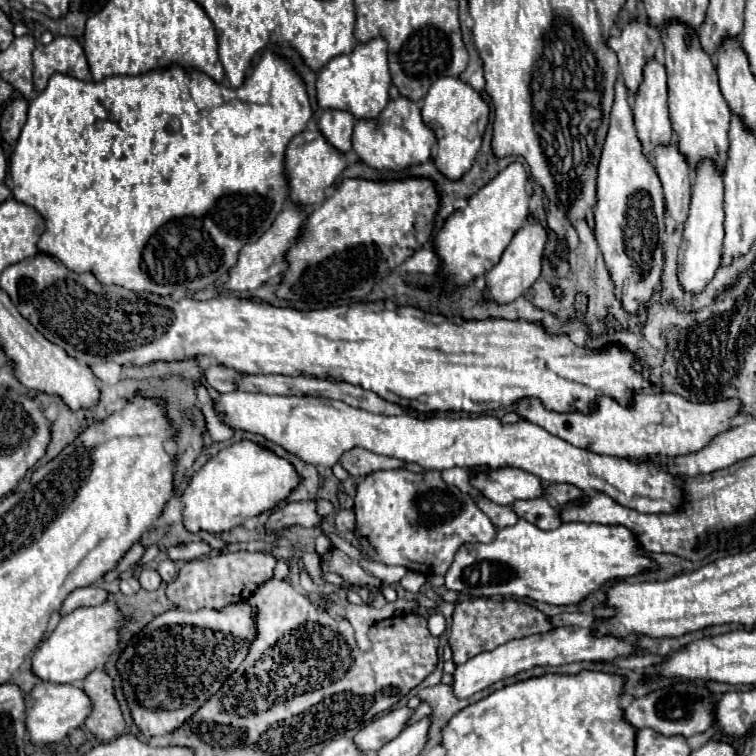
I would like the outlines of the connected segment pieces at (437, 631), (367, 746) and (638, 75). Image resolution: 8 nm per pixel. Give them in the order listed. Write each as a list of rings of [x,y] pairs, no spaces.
[[[434,612],[430,618],[428,618],[428,628],[430,628],[430,634],[432,636],[442,636],[442,632],[446,630],[446,620],[440,612]]]
[[[408,706],[396,708],[376,720],[372,720],[366,728],[362,728],[356,736],[354,742],[360,746],[360,750],[364,752],[372,752],[372,750],[380,750],[386,742],[394,740],[404,728],[406,722],[412,718],[414,710]]]
[[[636,18],[622,28],[620,36],[612,36],[608,46],[618,56],[620,74],[626,88],[636,94],[638,84],[642,82],[642,68],[660,46],[660,30],[654,30],[648,20]]]

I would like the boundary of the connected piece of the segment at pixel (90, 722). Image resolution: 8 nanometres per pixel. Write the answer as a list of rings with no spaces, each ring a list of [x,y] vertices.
[[[94,670],[86,676],[82,688],[92,698],[92,714],[86,720],[88,730],[100,742],[110,742],[124,734],[126,722],[114,694],[114,680],[104,670]]]

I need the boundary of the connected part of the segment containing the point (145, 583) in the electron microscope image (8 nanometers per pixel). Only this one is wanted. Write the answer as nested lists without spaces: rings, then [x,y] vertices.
[[[148,566],[140,570],[140,574],[138,574],[138,582],[140,582],[140,586],[142,586],[144,590],[156,590],[156,588],[162,584],[158,572],[156,572],[154,568],[148,568]]]

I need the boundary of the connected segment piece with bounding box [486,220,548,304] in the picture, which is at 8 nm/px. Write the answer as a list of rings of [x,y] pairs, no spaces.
[[[528,220],[512,238],[508,248],[504,250],[500,262],[486,274],[488,278],[488,288],[486,288],[486,298],[496,300],[498,304],[506,304],[522,296],[540,276],[542,272],[542,258],[544,258],[544,248],[548,242],[548,230],[538,222],[538,220]]]

